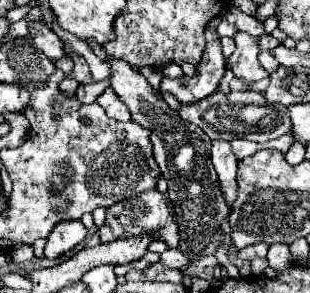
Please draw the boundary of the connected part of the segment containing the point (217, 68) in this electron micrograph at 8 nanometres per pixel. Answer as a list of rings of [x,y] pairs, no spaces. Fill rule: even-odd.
[[[213,29],[205,31],[207,45],[203,57],[197,65],[197,73],[193,77],[181,75],[179,79],[163,79],[161,89],[173,93],[181,103],[195,103],[197,99],[205,99],[217,91],[223,75],[225,75],[225,57],[219,47],[219,35]]]

